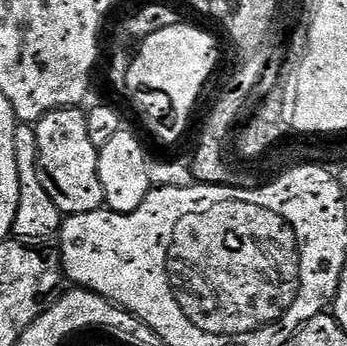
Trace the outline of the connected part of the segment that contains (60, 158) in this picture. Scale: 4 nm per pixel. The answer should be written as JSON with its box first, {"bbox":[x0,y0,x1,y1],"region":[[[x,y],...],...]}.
{"bbox":[35,108,104,215],"region":[[[82,108],[58,109],[45,115],[35,125],[39,148],[41,187],[57,203],[64,215],[88,213],[104,208],[103,188],[99,178],[99,149],[89,139],[87,113]]]}

